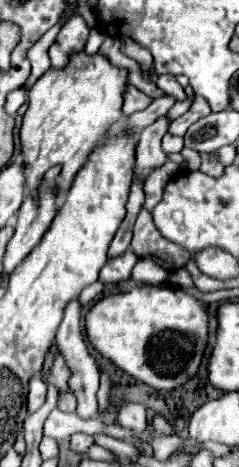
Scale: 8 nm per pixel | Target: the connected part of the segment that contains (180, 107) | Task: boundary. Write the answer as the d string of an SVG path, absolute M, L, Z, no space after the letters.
M194 95L188 96L184 101L177 101L167 113L170 122L186 113L186 111L188 111L190 108L193 100Z

